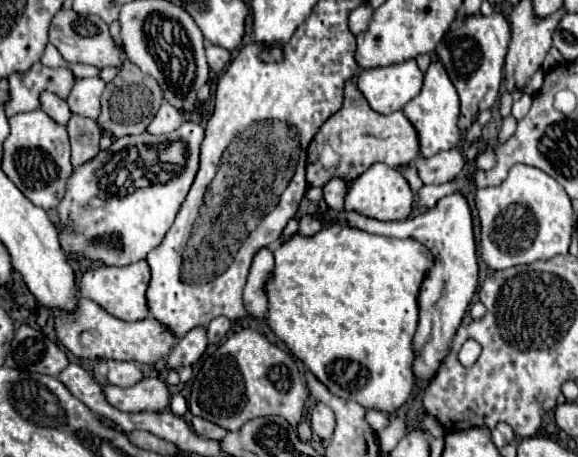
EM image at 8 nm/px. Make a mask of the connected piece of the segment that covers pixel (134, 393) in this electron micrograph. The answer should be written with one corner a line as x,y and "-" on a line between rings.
143,378
135,386
119,388
119,386
103,386
105,400
121,410
121,412
161,412
169,406
169,390
159,378

